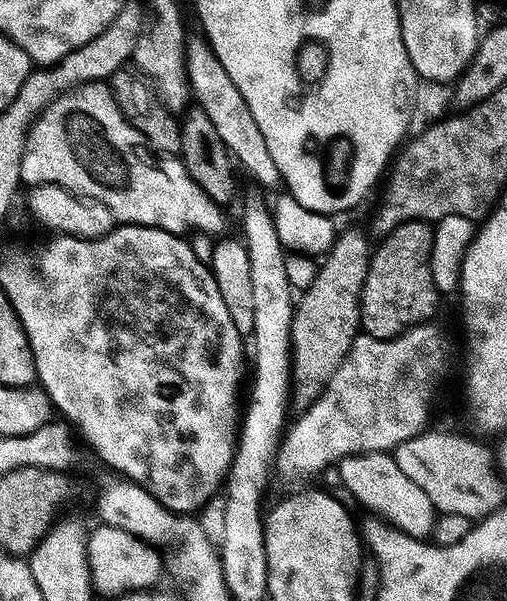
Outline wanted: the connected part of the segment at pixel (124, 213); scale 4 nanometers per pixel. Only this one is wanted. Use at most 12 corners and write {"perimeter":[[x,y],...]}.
{"perimeter":[[108,82],[49,102],[21,183],[57,183],[118,224],[220,236],[224,210],[164,171]]}

